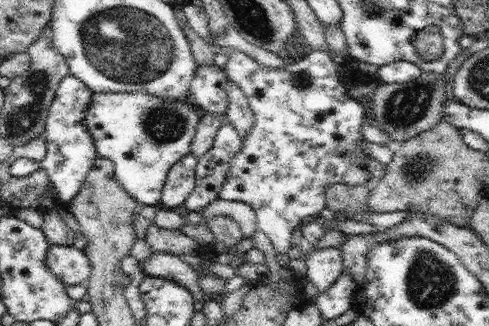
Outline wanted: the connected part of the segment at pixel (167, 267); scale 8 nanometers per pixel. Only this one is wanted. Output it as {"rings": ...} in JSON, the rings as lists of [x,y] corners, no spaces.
{"rings":[[[152,251],[149,257],[142,262],[142,267],[145,274],[172,278],[176,280],[176,283],[186,286],[195,300],[204,303],[211,297],[201,288],[196,271],[173,253]]]}

